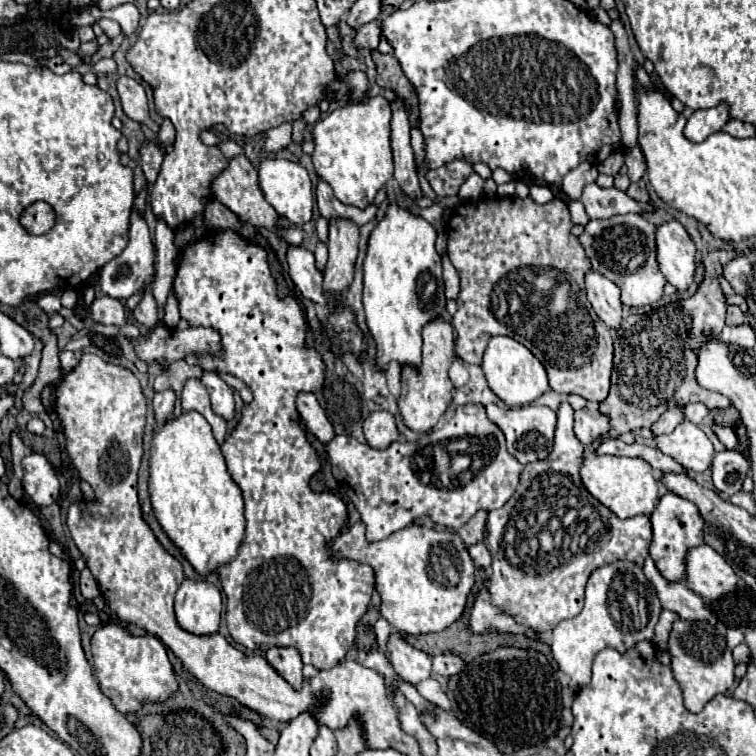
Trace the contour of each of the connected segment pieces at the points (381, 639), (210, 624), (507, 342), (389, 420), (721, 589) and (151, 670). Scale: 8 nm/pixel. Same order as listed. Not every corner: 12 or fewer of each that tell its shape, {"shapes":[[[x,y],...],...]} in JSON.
{"shapes":[[[384,618],[376,622],[378,650],[390,658],[386,638],[390,638],[390,626]],[[184,578],[174,612],[200,636],[220,626],[222,594],[204,578]],[[492,336],[482,370],[508,406],[550,390],[540,360],[510,336]],[[372,412],[364,436],[372,448],[388,448],[400,432],[390,412]],[[706,544],[688,550],[688,588],[708,602],[732,598],[738,576]],[[92,636],[100,690],[122,714],[176,690],[156,636]]]}

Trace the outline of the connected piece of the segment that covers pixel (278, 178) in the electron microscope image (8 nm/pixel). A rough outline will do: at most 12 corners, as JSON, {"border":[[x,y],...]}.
{"border":[[264,160],[264,198],[292,224],[312,218],[314,192],[304,166]]}

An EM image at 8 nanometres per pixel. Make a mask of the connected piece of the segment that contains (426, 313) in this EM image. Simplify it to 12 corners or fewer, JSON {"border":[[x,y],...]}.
{"border":[[396,202],[368,238],[364,310],[390,360],[418,366],[446,312],[434,226]]}

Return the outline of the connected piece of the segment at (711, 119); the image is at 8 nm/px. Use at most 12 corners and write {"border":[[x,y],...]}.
{"border":[[730,106],[696,110],[684,136],[702,142],[730,120]]}

